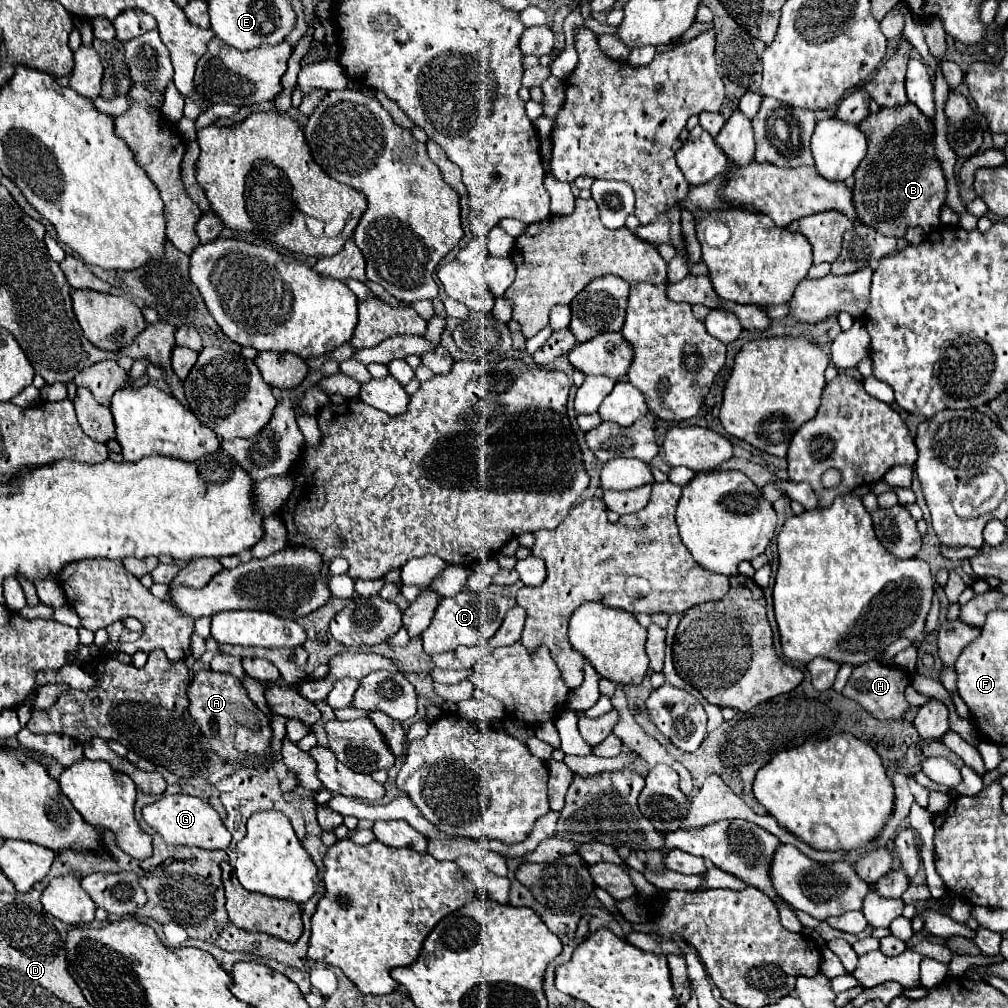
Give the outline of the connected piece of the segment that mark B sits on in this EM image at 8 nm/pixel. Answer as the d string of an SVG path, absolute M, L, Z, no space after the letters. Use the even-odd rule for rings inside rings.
M911 102L881 110L871 118L863 122L869 150L855 172L853 186L853 202L859 220L881 234L895 238L903 238L909 226L919 226L925 232L935 230L939 226L939 212L945 204L947 182L935 158L935 130L931 122Z

